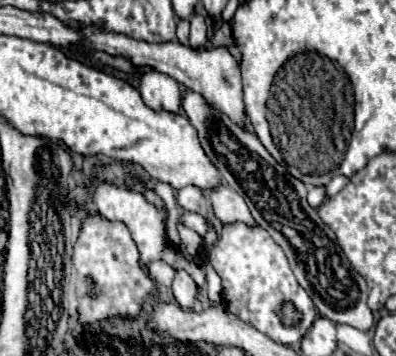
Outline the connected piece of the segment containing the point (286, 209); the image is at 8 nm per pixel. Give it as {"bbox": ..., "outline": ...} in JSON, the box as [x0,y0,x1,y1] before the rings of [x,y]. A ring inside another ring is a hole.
{"bbox":[183,91,373,331],"outline":[[[187,91],[183,99],[183,109],[191,125],[197,129],[201,147],[205,149],[209,159],[213,161],[213,165],[217,165],[227,185],[245,199],[257,225],[263,227],[277,245],[281,245],[293,275],[297,277],[299,285],[309,293],[319,313],[335,323],[345,323],[355,329],[367,331],[373,325],[373,315],[367,307],[365,279],[349,265],[343,249],[337,245],[335,233],[319,219],[317,211],[307,203],[305,185],[291,177],[291,173],[287,173],[271,157],[271,153],[261,145],[257,135],[251,135],[249,131],[233,125],[233,121],[229,121],[229,117],[225,117],[223,113],[217,113],[217,109],[209,109],[209,105],[205,105],[205,101],[197,97],[197,93]],[[287,229],[299,233],[297,251],[285,237]]]}

